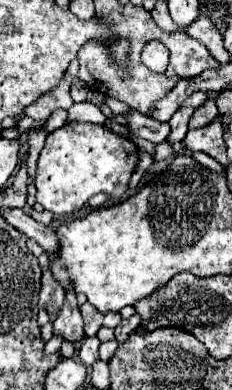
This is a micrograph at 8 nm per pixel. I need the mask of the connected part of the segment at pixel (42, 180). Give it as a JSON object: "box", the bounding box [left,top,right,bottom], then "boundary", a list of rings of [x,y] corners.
{"box":[36,123,138,215],"boundary":[[[66,123],[50,133],[38,159],[36,201],[54,215],[72,215],[96,193],[120,199],[128,189],[128,179],[138,163],[138,147],[102,125]]]}

